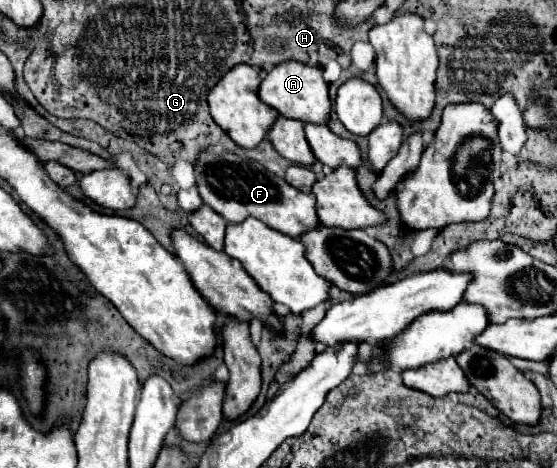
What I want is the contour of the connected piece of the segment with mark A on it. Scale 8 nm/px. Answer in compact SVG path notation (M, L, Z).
M278 64L268 76L262 80L258 88L258 96L264 104L270 104L276 108L282 116L294 118L300 122L310 124L326 124L330 116L330 96L328 96L328 84L322 78L320 68L306 66L306 64Z

